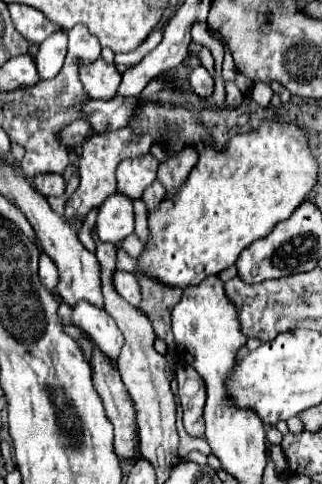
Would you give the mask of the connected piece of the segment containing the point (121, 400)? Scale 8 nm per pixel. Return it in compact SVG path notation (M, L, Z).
M95 352L93 364L93 386L103 400L109 422L115 428L115 452L123 458L133 458L135 444L135 410L131 398L121 382L117 368L107 364L101 352Z

